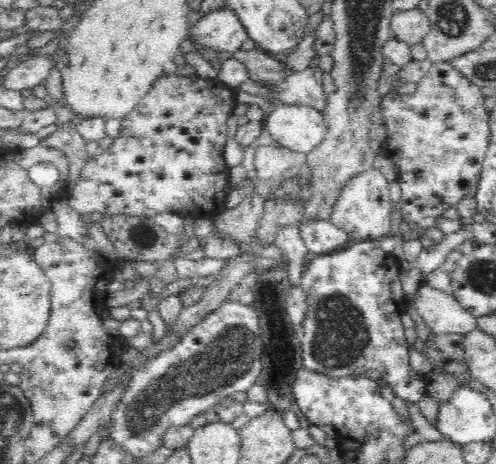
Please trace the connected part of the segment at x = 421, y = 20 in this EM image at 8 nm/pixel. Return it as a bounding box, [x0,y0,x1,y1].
[391,7,431,45]

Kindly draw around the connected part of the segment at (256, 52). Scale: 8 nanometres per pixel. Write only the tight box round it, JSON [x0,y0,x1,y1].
[232,48,297,84]

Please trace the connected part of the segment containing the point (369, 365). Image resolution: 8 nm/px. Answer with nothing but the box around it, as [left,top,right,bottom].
[300,240,425,403]

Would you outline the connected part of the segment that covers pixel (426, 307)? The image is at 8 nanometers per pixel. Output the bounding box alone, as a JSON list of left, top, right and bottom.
[414,283,476,335]

